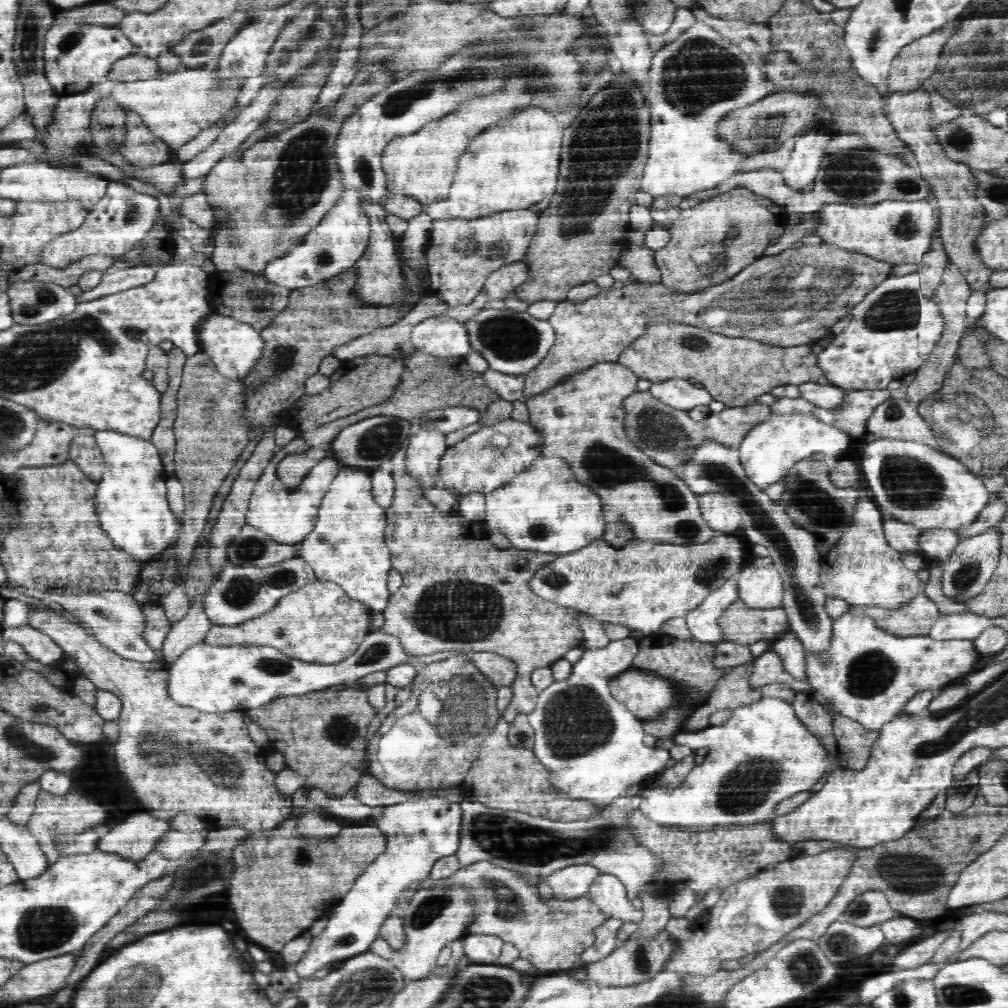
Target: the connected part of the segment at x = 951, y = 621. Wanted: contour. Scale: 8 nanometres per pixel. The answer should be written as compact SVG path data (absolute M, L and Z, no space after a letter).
M970 612L962 615L941 615L933 624L928 636L934 640L971 640L974 641L986 628L994 625L994 618L983 617Z

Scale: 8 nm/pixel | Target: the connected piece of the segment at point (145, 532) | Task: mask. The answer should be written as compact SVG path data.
M98 429L94 435L101 448L107 469L98 481L96 488L96 510L100 516L100 524L106 536L112 538L114 546L125 552L127 556L135 558L139 564L148 564L156 556L176 544L181 534L182 519L177 518L169 507L167 500L166 479L168 472L164 469L158 449L149 441L126 433L116 432L113 429Z

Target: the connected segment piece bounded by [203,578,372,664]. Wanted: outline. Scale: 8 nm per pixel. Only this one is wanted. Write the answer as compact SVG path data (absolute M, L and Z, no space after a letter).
M316 578L297 591L286 595L268 613L234 627L212 625L203 638L204 642L212 645L256 644L272 646L281 650L286 656L307 663L336 664L352 656L363 643L364 637L369 633L368 626L370 626L371 611L370 608L358 600L351 599L339 584Z

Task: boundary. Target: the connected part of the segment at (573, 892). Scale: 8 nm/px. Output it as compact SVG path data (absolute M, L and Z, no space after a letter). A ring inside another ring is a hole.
M580 864L562 868L544 877L544 882L552 888L554 897L575 899L587 894L591 882L599 874L596 868Z

